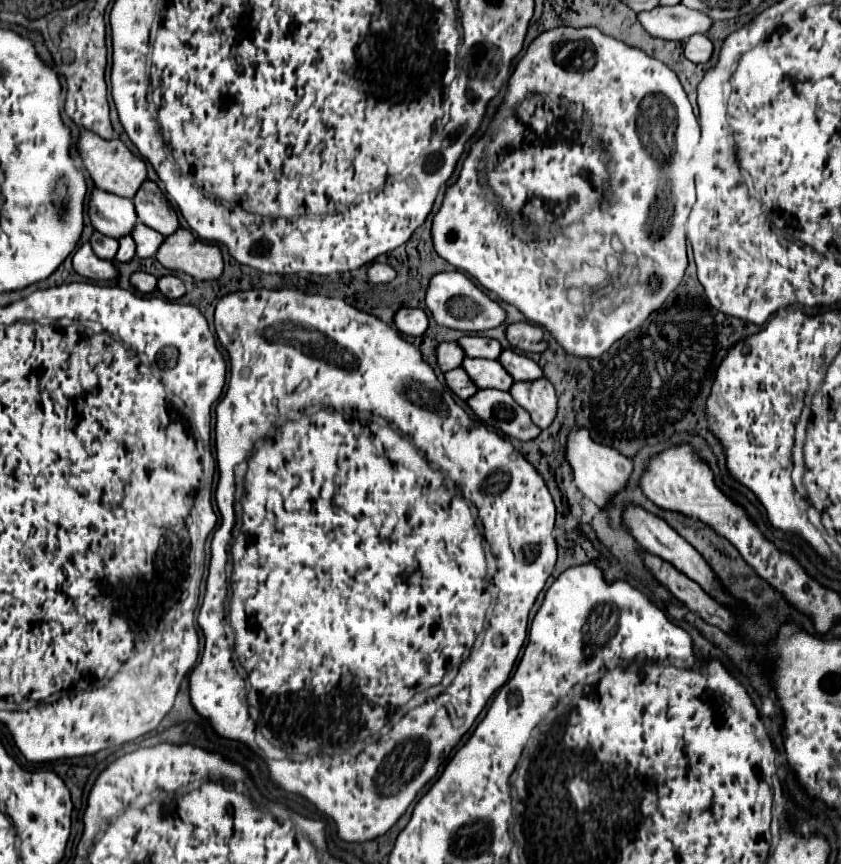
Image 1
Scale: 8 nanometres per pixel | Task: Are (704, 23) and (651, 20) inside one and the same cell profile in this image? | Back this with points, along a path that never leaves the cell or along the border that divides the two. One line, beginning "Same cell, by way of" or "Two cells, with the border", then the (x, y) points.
Same cell, by way of (678, 25)

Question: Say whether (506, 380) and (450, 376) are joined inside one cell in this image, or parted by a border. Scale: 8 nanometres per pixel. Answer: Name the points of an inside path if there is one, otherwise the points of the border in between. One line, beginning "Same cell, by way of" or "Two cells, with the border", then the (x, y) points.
Two cells, with the border (462, 368), (468, 373), (468, 376), (475, 382), (475, 385), (477, 385), (477, 387), (479, 387), (480, 390)

